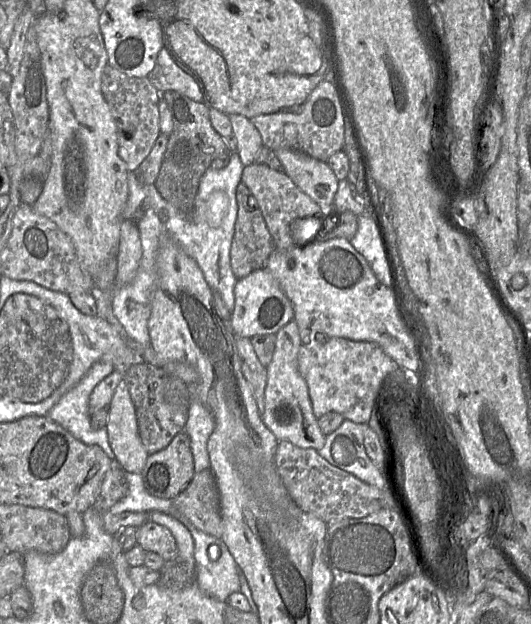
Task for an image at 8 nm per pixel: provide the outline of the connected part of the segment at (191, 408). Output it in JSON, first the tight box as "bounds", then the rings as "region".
{"bounds":[183,398,214,473],"region":[[[193,398],[188,406],[187,421],[183,432],[190,439],[195,473],[209,468],[207,442],[214,427],[212,413],[199,400]]]}

